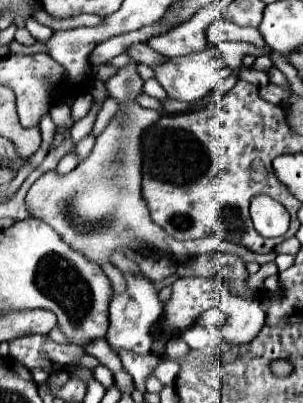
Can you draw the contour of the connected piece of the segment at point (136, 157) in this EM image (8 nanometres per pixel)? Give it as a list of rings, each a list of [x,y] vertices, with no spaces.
[[[131,60],[129,66],[119,68],[117,74],[113,74],[113,78],[105,82],[105,88],[109,90],[109,96],[119,102],[119,112],[97,136],[93,152],[83,162],[79,162],[73,172],[65,176],[57,172],[47,172],[31,186],[25,198],[29,216],[47,222],[73,250],[81,252],[95,264],[111,262],[111,254],[123,252],[133,240],[147,244],[167,258],[195,258],[199,254],[219,252],[237,254],[243,262],[271,262],[275,254],[253,254],[243,246],[223,242],[215,236],[207,236],[205,242],[179,242],[171,238],[161,226],[153,224],[147,202],[141,196],[141,138],[145,130],[153,126],[157,118],[161,118],[161,114],[155,110],[145,110],[135,102],[137,96],[143,92],[143,80],[137,74],[135,60]]]

